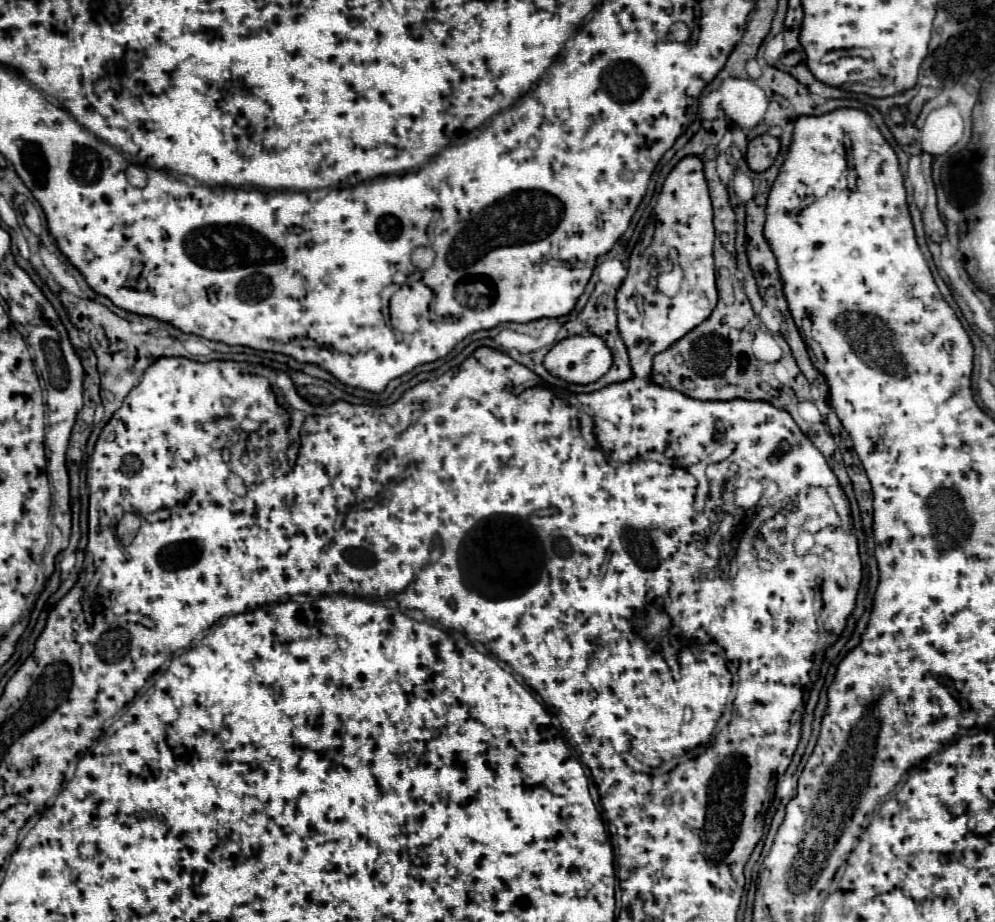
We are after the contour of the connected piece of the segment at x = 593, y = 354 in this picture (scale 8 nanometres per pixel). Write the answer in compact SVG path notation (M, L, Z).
M594 334L564 338L554 344L544 358L544 366L550 374L574 384L596 382L610 370L610 364L610 348Z

